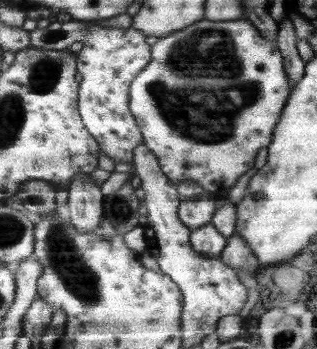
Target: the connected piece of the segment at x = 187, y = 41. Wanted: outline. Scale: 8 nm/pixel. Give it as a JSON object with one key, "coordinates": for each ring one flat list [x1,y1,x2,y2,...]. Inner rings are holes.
{"coordinates":[[206,18,202,23,195,23,194,26,188,27,186,31,165,36,153,46,152,62,138,75,131,88,131,108,144,132,145,143,156,152,164,171,170,176,170,179,173,179,174,184,180,185,180,182,184,182,184,180,198,181,206,191,212,192,216,198,226,199,230,197,230,190,236,186,238,180,256,167,260,149,272,145,278,124,292,97,292,91,290,75,286,71,285,56,279,42,270,42,262,36,261,29,252,20,210,21]]}

